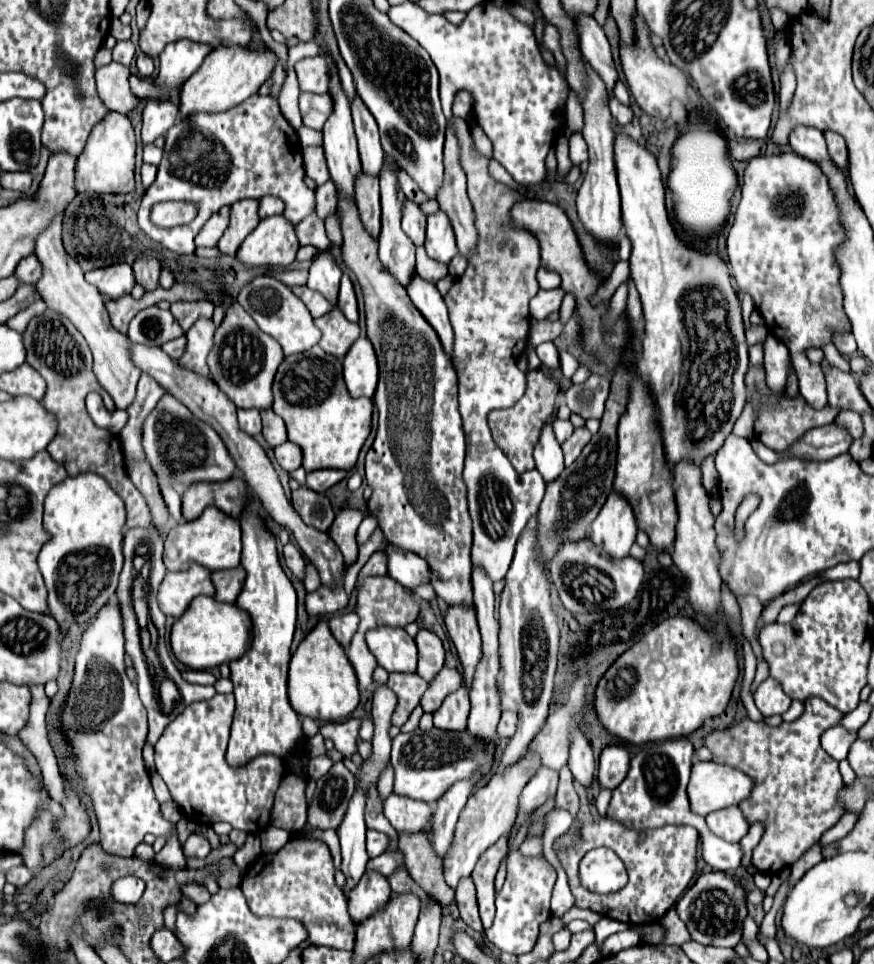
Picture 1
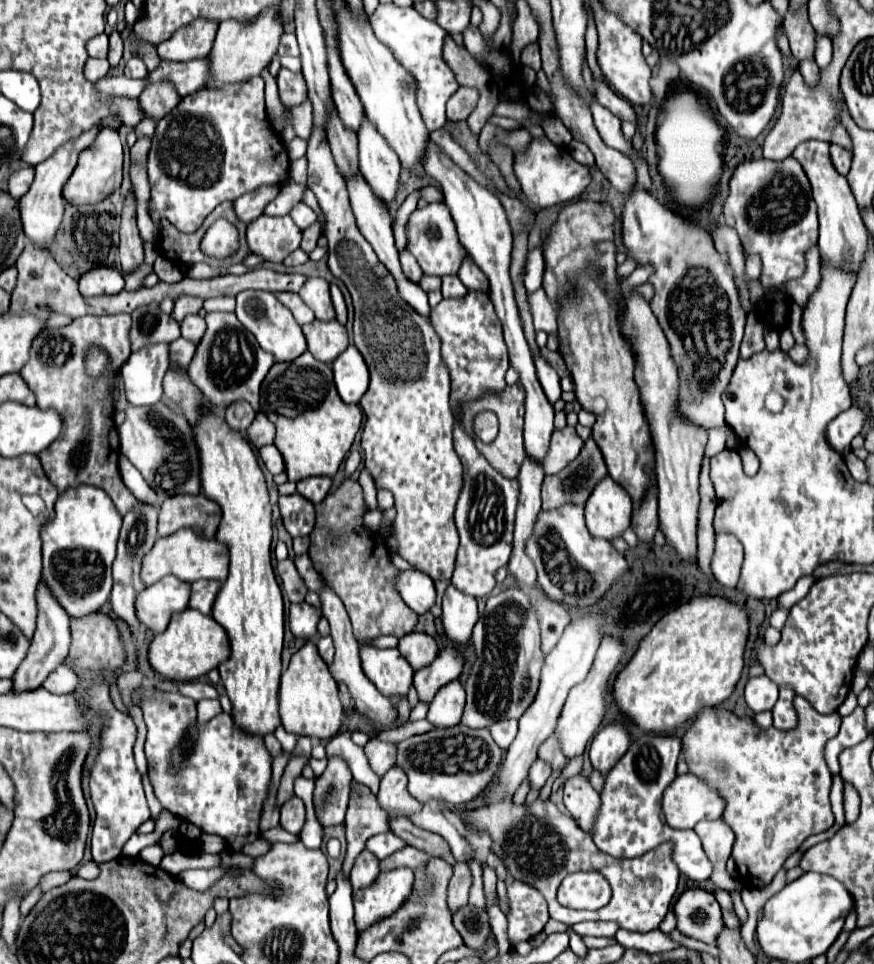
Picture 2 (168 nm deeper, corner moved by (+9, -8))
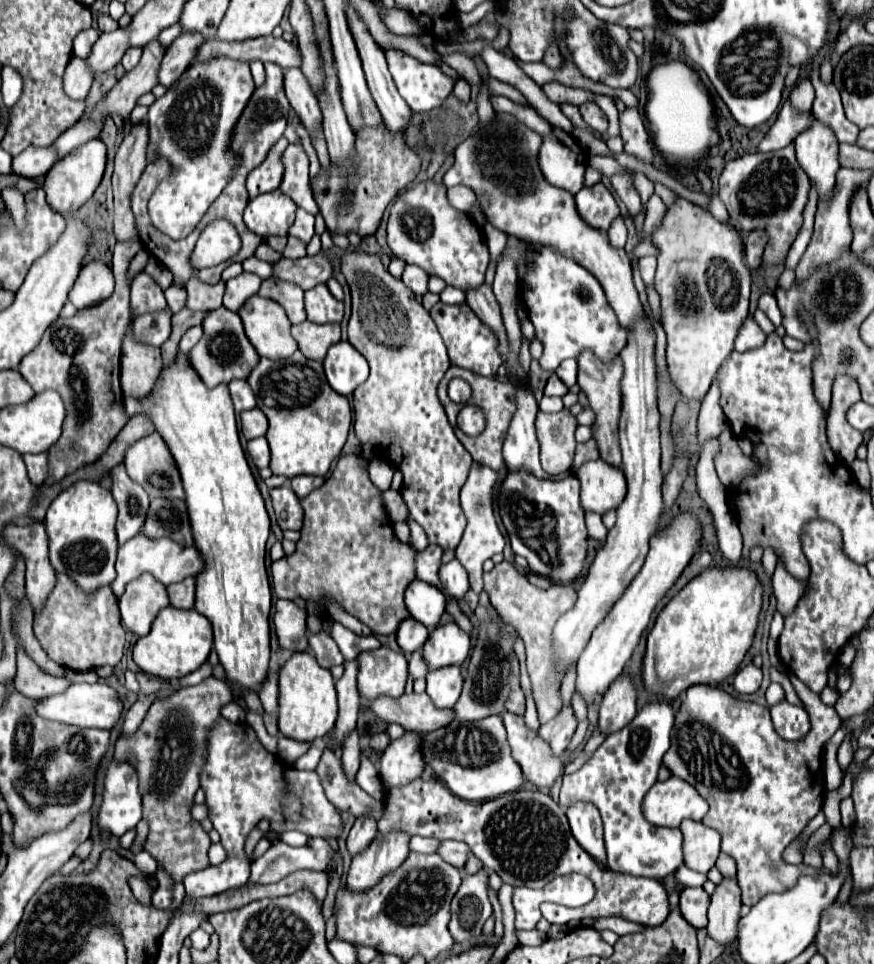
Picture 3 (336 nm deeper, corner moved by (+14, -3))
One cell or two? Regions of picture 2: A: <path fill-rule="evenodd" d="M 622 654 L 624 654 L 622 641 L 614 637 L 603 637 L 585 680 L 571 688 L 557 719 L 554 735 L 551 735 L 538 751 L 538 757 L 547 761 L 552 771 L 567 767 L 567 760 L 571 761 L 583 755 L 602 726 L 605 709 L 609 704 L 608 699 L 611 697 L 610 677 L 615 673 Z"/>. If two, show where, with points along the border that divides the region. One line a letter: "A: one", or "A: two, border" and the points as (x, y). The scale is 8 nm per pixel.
A: two, border (554, 735), (556, 746), (568, 759)

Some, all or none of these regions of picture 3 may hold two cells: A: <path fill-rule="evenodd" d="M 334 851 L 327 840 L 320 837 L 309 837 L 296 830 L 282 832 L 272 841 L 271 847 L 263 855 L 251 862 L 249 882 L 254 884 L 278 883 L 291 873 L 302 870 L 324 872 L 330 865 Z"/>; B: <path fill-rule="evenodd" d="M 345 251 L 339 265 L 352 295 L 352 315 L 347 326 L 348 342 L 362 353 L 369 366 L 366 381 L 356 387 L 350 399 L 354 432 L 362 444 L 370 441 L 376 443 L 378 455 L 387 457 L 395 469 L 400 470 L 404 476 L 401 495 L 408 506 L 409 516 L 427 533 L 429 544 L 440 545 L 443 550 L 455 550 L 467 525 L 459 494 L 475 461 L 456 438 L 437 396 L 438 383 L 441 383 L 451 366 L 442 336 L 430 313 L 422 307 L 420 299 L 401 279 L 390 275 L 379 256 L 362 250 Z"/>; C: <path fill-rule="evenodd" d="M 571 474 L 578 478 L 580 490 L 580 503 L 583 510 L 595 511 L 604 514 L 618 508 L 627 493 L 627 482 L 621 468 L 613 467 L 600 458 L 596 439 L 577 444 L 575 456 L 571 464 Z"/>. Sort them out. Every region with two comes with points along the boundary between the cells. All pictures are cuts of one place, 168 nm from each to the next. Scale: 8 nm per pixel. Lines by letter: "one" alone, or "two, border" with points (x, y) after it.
A: two, border (276, 838), (291, 845), (303, 844), (310, 838)
B: one
C: two, border (599, 458), (584, 462), (574, 475)

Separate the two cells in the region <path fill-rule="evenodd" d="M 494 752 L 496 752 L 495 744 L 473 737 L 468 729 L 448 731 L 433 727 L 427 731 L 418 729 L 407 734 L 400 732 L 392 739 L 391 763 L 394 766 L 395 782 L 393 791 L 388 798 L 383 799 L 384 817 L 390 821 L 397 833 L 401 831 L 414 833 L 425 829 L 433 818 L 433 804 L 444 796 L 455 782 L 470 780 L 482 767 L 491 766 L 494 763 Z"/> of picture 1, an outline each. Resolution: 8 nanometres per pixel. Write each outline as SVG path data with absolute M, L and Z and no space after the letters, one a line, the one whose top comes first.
M431 728L427 731L400 732L392 739L391 763L395 773L393 791L398 795L434 804L455 782L470 780L482 767L494 763L496 745L473 737L468 729L448 731Z
M394 791L388 795L388 798L383 799L383 802L384 817L390 821L397 833L419 832L425 829L433 818L433 804L398 795Z

